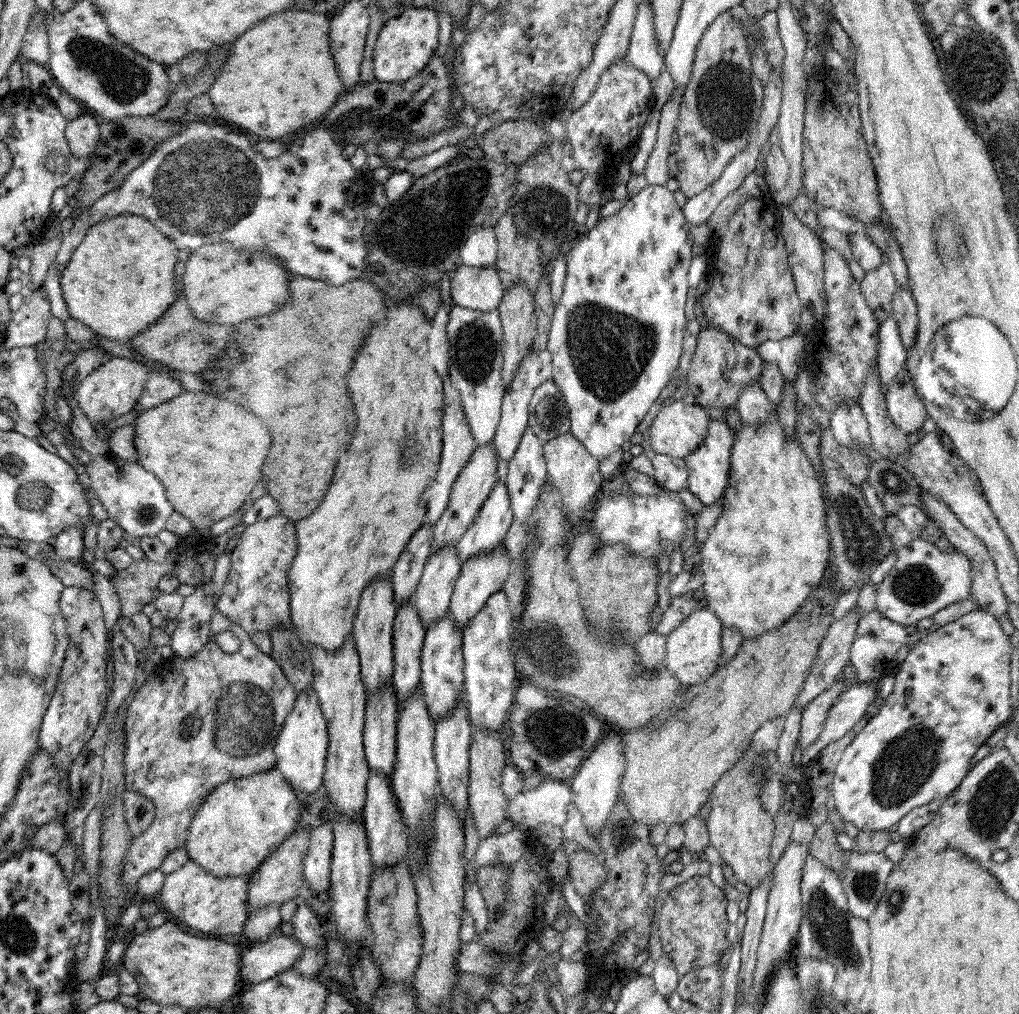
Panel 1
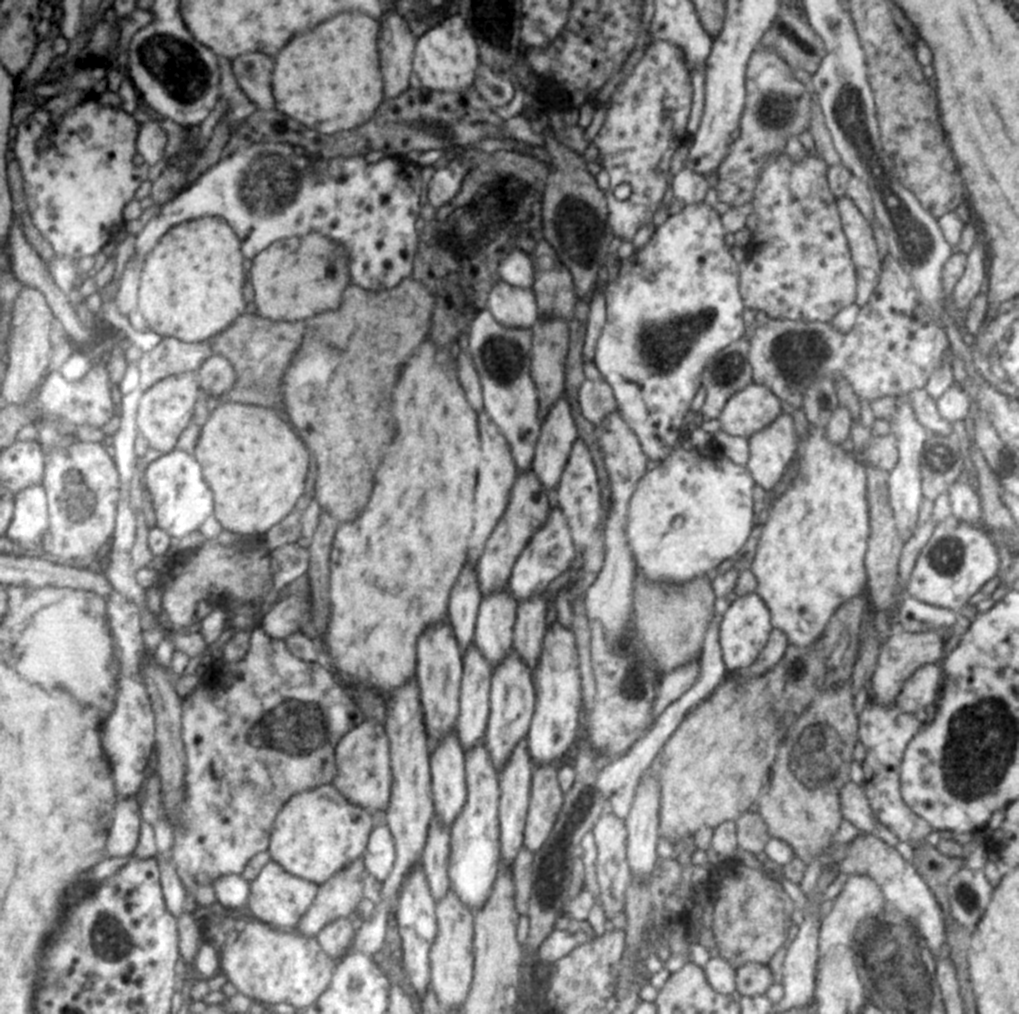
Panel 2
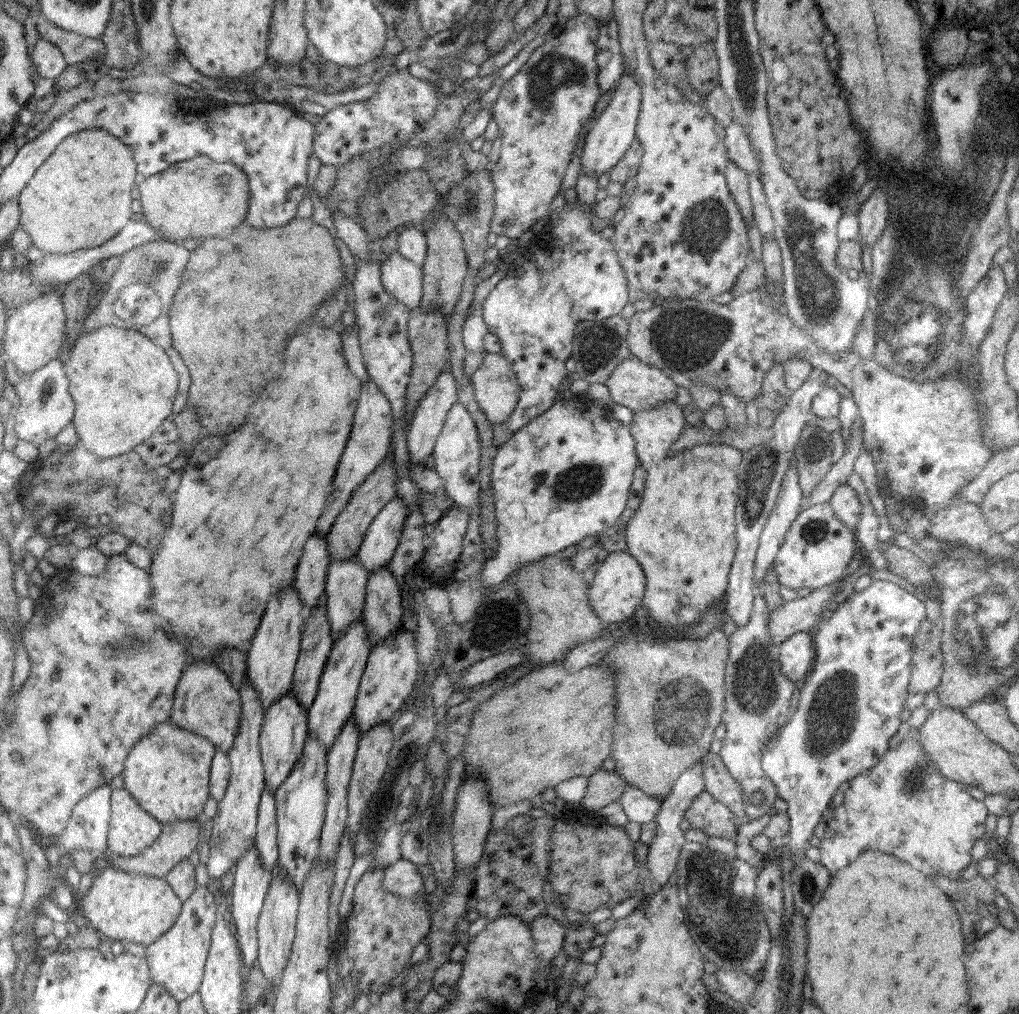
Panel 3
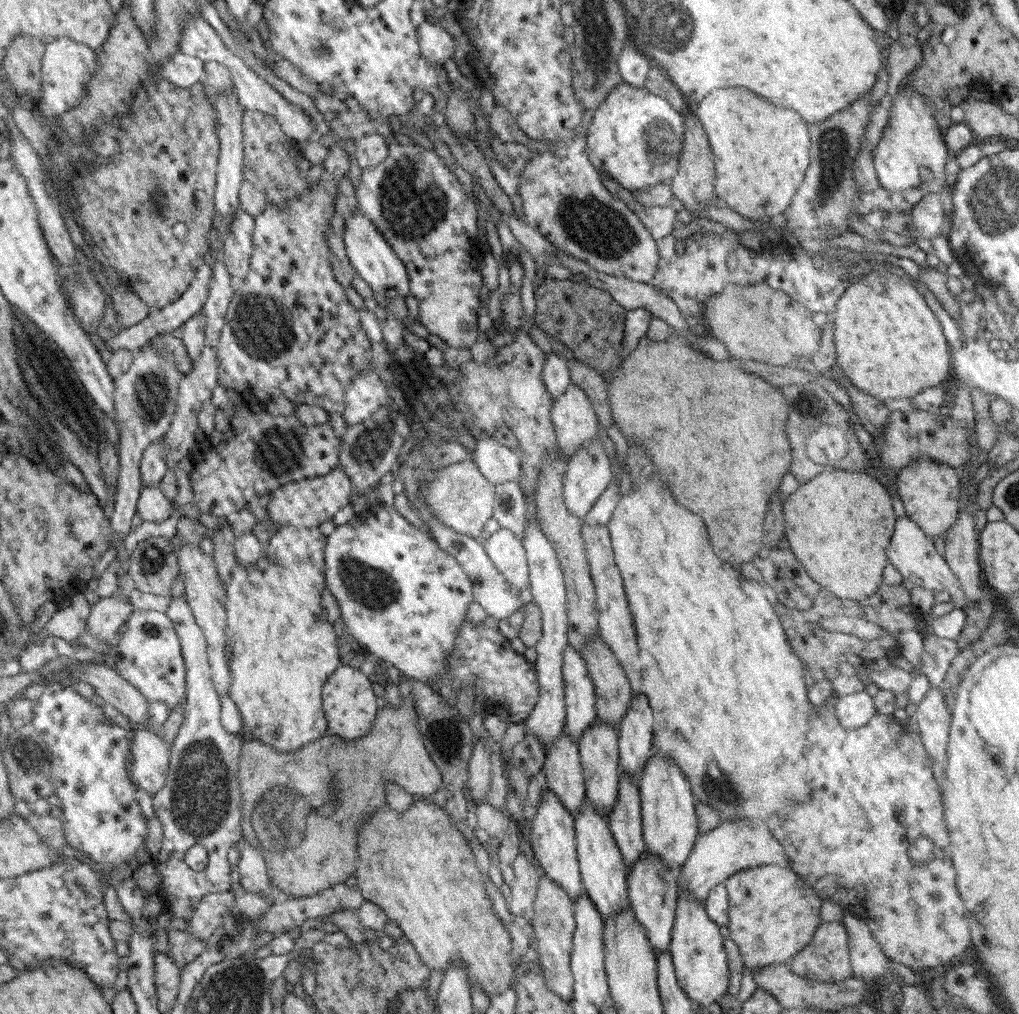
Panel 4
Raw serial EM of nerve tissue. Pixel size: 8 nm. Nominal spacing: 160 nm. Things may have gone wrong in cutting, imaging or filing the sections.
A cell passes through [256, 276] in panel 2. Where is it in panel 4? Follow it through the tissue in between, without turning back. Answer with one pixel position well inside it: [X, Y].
[757, 324]

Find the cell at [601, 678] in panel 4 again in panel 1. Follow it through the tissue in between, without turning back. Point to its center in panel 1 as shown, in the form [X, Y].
[473, 487]

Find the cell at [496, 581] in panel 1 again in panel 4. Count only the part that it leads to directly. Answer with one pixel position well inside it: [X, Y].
[563, 776]

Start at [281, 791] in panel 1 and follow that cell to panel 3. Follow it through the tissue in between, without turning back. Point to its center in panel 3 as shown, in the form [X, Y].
[172, 775]

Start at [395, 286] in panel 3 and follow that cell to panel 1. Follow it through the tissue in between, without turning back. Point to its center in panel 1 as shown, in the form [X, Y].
[477, 289]

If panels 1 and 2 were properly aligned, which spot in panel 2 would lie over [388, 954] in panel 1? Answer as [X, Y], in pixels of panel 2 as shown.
[442, 948]

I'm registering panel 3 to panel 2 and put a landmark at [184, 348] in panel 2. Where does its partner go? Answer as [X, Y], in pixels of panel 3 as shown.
[60, 259]

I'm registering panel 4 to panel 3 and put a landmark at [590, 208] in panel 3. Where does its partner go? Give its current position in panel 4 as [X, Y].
[385, 306]

